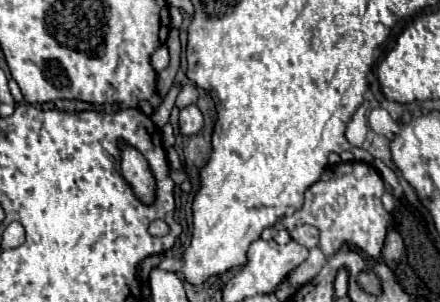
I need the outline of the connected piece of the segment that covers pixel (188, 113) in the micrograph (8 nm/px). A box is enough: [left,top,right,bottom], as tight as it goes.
[179,105,205,135]

